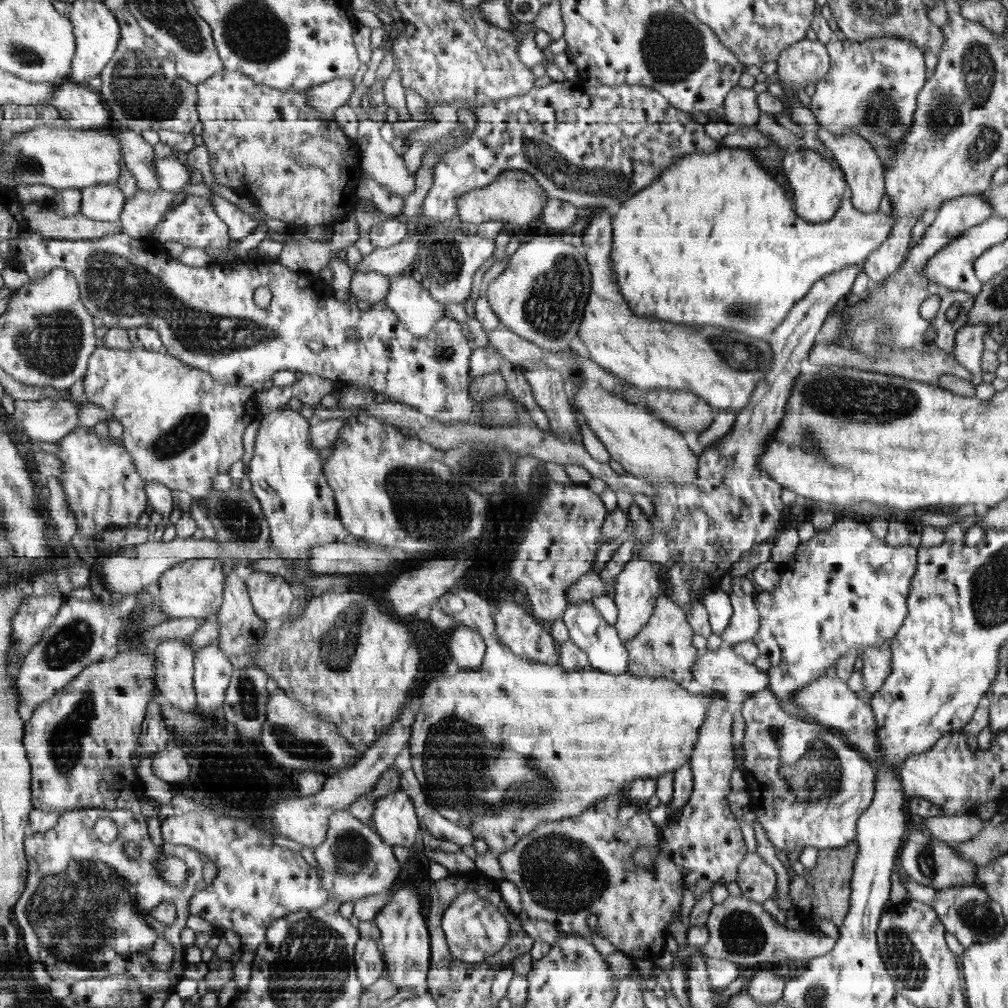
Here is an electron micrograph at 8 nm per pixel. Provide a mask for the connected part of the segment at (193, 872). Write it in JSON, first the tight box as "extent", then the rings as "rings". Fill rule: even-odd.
{"extent":[15,808,219,996],"rings":[[[101,808],[65,812],[65,816],[61,816],[59,826],[55,826],[53,830],[49,830],[45,834],[33,834],[31,838],[27,838],[25,850],[27,850],[29,864],[31,864],[29,888],[27,888],[25,896],[21,896],[19,904],[15,906],[15,922],[19,924],[19,928],[29,932],[29,934],[21,936],[21,940],[25,940],[27,954],[43,964],[47,962],[49,966],[53,966],[55,962],[59,964],[59,960],[61,960],[61,962],[75,964],[75,966],[101,966],[103,972],[107,972],[105,968],[109,968],[111,962],[119,960],[119,966],[121,966],[121,960],[125,960],[125,962],[129,962],[129,970],[133,970],[133,974],[137,974],[137,978],[145,986],[147,994],[159,996],[161,990],[173,992],[173,988],[183,978],[185,966],[189,966],[187,946],[183,946],[183,942],[181,942],[181,932],[187,928],[189,916],[193,916],[191,902],[199,892],[213,886],[215,878],[219,876],[219,866],[213,860],[209,860],[207,856],[201,856],[197,850],[185,846],[183,862],[189,868],[187,888],[185,890],[171,888],[169,884],[165,884],[161,880],[159,872],[155,870],[155,858],[161,856],[163,852],[173,854],[173,850],[175,850],[173,846],[175,844],[171,844],[167,840],[165,840],[165,844],[153,844],[149,818],[143,816],[141,812],[101,810]],[[127,842],[137,842],[141,852],[137,856],[131,856],[127,852]],[[163,902],[175,904],[175,908],[177,908],[177,922],[171,928],[165,928],[159,922],[153,922],[153,918],[151,918],[151,910]],[[159,940],[169,940],[177,950],[173,968],[167,974],[159,974],[155,970],[155,964],[149,958],[149,950]]]}

